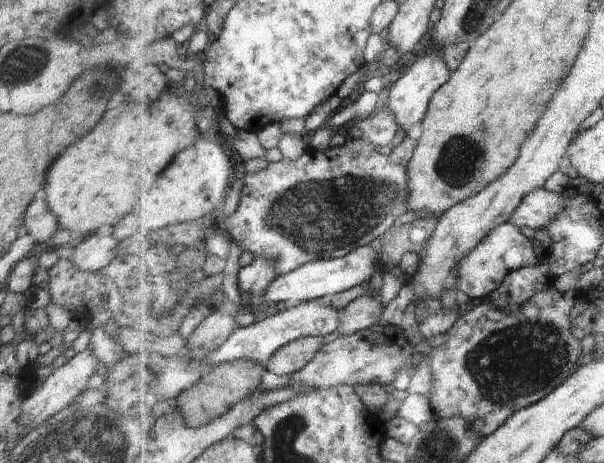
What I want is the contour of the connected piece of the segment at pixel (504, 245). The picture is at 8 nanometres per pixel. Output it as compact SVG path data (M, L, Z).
M513 221L503 223L495 231L491 231L491 235L476 247L469 257L463 259L462 266L459 268L459 289L473 300L482 301L490 298L491 293L503 285L509 274L525 267L533 267L539 262L534 240L524 235L520 226Z

